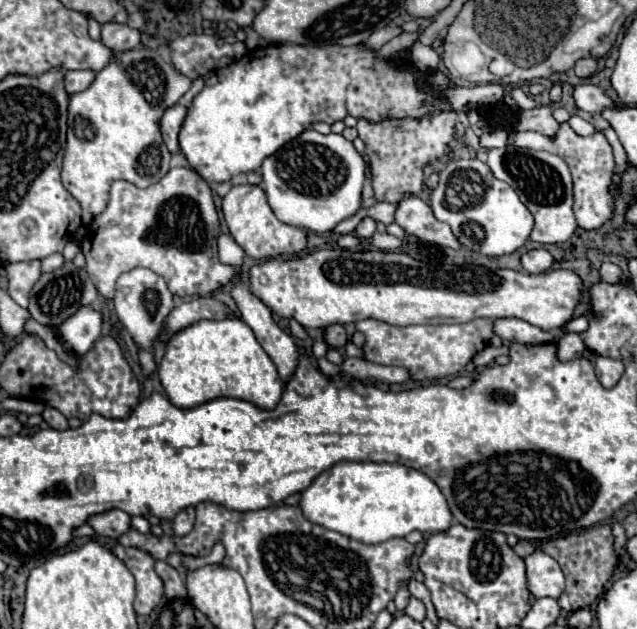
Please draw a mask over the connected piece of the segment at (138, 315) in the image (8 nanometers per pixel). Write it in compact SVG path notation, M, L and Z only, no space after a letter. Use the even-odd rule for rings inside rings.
M134 268L126 274L122 274L116 280L116 294L114 294L114 310L124 324L124 328L132 334L136 344L140 344L140 364L144 370L144 376L154 372L154 356L152 356L152 344L158 338L158 332L162 328L164 318L174 306L174 296L168 290L166 282L162 276L154 274L152 270L146 268Z

